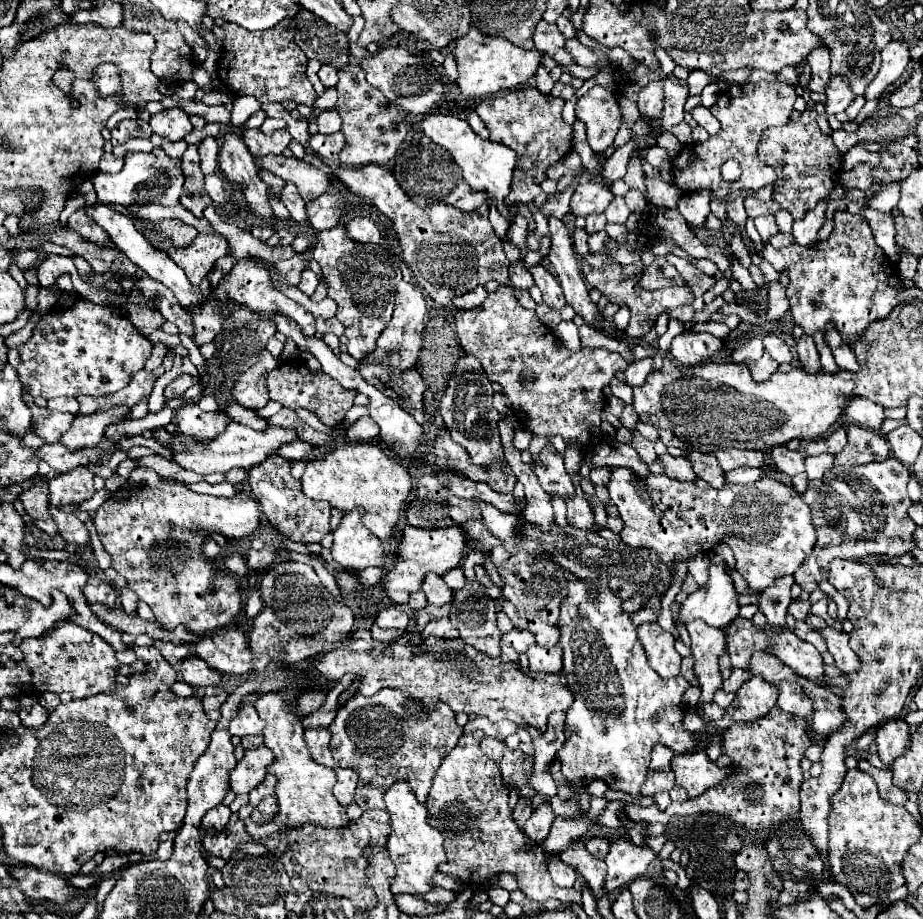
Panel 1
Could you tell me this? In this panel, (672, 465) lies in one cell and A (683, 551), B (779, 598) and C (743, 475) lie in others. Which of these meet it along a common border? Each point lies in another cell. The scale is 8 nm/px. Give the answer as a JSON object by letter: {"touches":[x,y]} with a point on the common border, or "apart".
{"A":{"touches":[679,479]},"B":"apart","C":"apart"}

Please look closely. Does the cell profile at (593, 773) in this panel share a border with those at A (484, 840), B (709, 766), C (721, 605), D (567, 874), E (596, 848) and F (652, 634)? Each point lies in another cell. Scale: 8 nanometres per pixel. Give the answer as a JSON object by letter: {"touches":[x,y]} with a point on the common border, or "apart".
{"A":"apart","B":{"touches":[686,752]},"C":"apart","D":"apart","E":"apart","F":{"touches":[647,659]}}

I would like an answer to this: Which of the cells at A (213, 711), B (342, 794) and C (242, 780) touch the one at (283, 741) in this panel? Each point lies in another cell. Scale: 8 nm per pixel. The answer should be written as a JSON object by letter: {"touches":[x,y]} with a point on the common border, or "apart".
{"A":"apart","B":{"touches":[333,793]},"C":{"touches":[270,753]}}

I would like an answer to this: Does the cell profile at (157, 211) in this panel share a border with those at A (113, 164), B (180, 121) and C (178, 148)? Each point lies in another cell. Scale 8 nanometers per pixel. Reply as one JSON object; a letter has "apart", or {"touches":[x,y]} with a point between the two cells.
{"A":"apart","B":"apart","C":"apart"}

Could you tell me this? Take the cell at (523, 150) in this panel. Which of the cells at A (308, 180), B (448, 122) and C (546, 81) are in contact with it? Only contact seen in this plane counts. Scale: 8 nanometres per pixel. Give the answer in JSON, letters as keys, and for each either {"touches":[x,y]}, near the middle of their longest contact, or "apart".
{"A":"apart","B":{"touches":[512,172]},"C":{"touches":[541,92]}}

